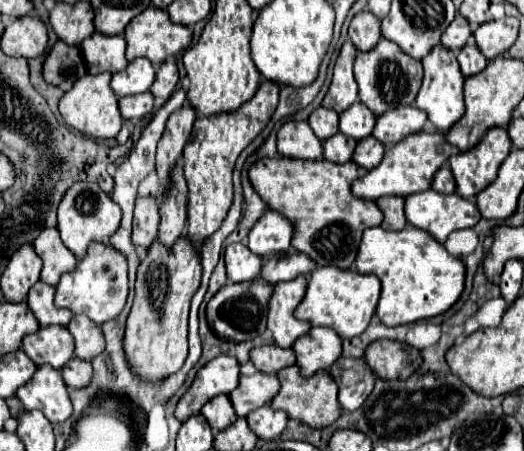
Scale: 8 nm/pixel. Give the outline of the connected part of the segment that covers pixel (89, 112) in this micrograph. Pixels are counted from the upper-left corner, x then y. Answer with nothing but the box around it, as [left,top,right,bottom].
[60,72,122,138]

